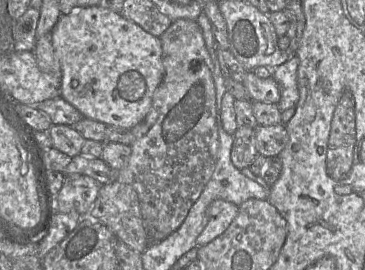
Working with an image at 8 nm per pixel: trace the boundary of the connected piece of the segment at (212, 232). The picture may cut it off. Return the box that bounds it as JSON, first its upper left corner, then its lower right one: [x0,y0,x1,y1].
[197,199,239,247]

